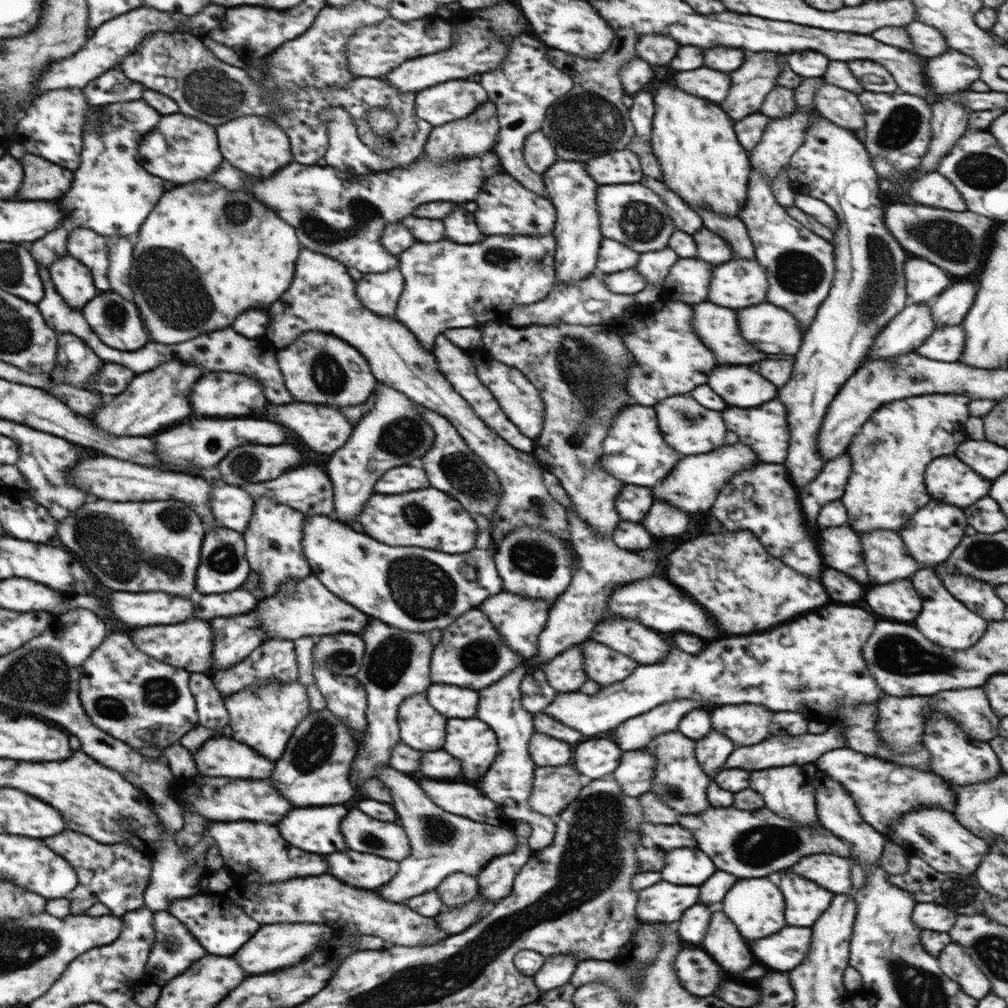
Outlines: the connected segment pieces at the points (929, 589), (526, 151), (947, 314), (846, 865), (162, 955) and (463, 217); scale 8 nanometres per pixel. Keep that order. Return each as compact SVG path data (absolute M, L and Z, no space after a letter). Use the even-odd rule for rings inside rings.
M920 570L912 576L914 588L916 592L920 590L922 596L922 612L920 616L914 620L915 626L920 632L938 646L944 646L948 650L964 650L970 644L977 643L982 638L983 632L986 630L987 621L979 614L968 610L962 602L958 602L954 596L948 594L948 590L942 586L942 582L936 578L936 574L932 570Z
M541 130L531 132L524 141L522 154L526 167L542 175L556 162L558 150Z
M958 282L941 292L929 306L935 326L960 325L973 305L978 287L974 282Z
M818 853L806 856L796 865L782 871L794 871L798 876L806 876L833 894L851 894L854 889L850 880L850 867L852 864L847 858Z
M156 912L152 918L156 928L156 946L152 946L146 972L156 976L156 986L164 986L168 980L206 956L206 950L169 912Z
M454 208L442 222L446 228L446 239L458 244L476 244L485 238L474 224L474 214L466 208Z

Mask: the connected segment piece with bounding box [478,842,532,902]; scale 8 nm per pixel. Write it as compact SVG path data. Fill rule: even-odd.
M517 842L512 853L492 859L478 874L478 893L487 902L497 902L506 898L512 892L518 872L530 861L531 853L530 844Z

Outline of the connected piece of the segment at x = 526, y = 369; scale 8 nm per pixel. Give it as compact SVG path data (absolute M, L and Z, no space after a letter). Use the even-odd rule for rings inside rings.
M498 324L482 326L482 348L498 362L514 366L540 391L544 401L544 422L540 436L535 439L533 456L543 471L550 472L566 490L570 511L576 513L599 536L611 536L621 520L616 511L616 498L625 485L601 467L602 442L608 436L613 418L622 408L636 405L626 392L624 368L635 363L635 357L624 346L622 339L604 325L582 326L574 324L549 324L530 328L510 328Z

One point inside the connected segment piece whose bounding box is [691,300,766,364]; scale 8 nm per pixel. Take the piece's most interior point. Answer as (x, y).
(716, 326)

